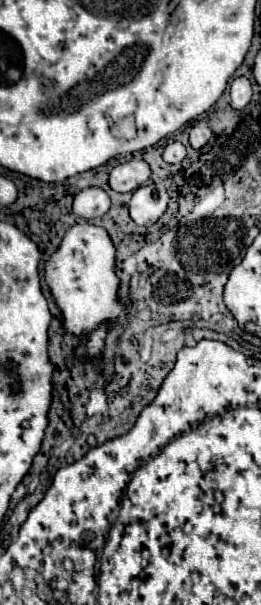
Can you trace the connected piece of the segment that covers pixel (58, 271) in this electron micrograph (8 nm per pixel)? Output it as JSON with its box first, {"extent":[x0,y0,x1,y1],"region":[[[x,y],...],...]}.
{"extent":[45,223,123,357],"region":[[[91,223],[73,225],[47,261],[45,279],[63,313],[63,327],[73,335],[89,333],[87,341],[77,347],[77,357],[99,357],[107,333],[107,319],[115,319],[123,309],[117,301],[119,277],[115,275],[115,247],[107,231]]]}

